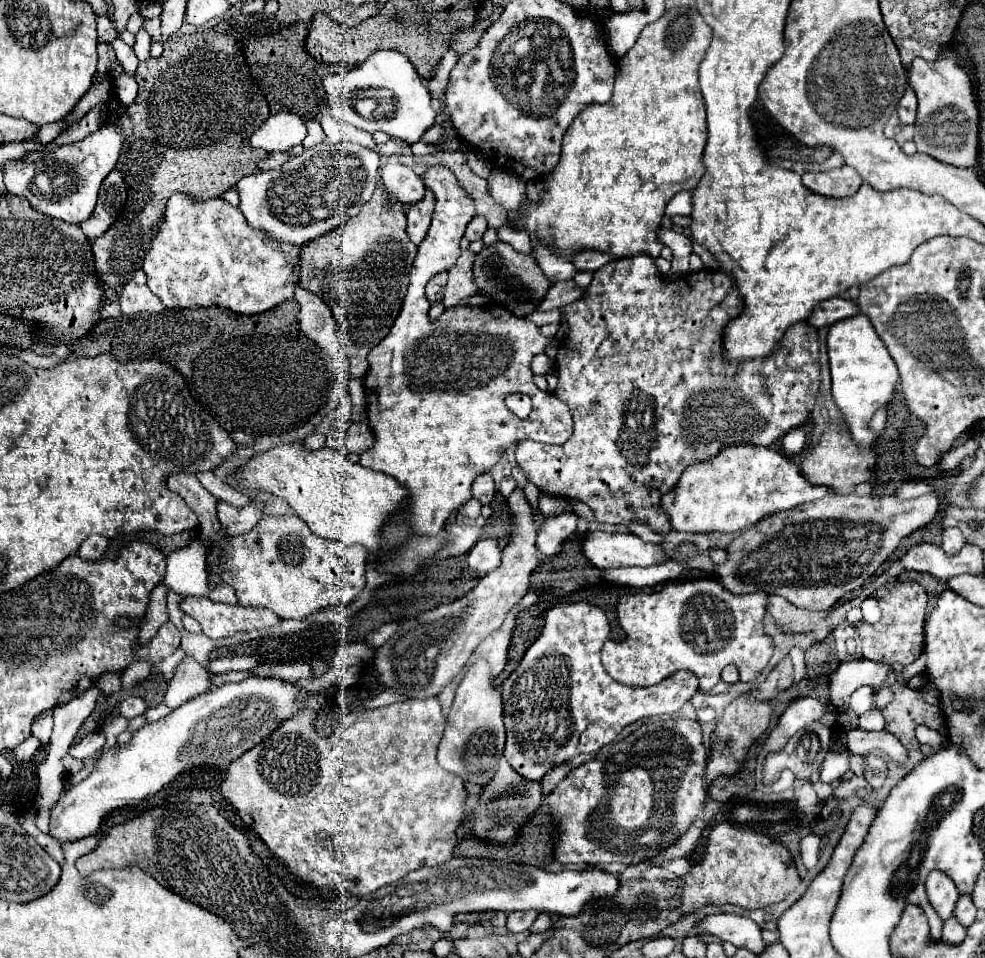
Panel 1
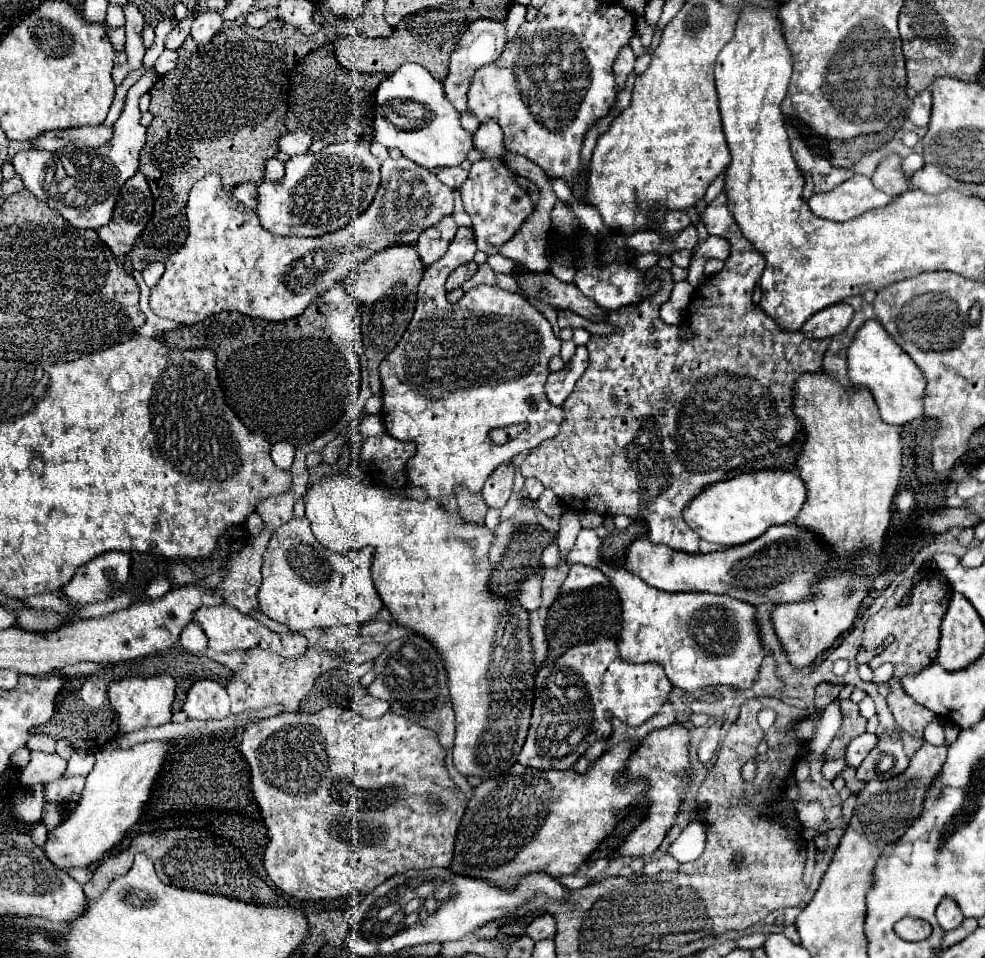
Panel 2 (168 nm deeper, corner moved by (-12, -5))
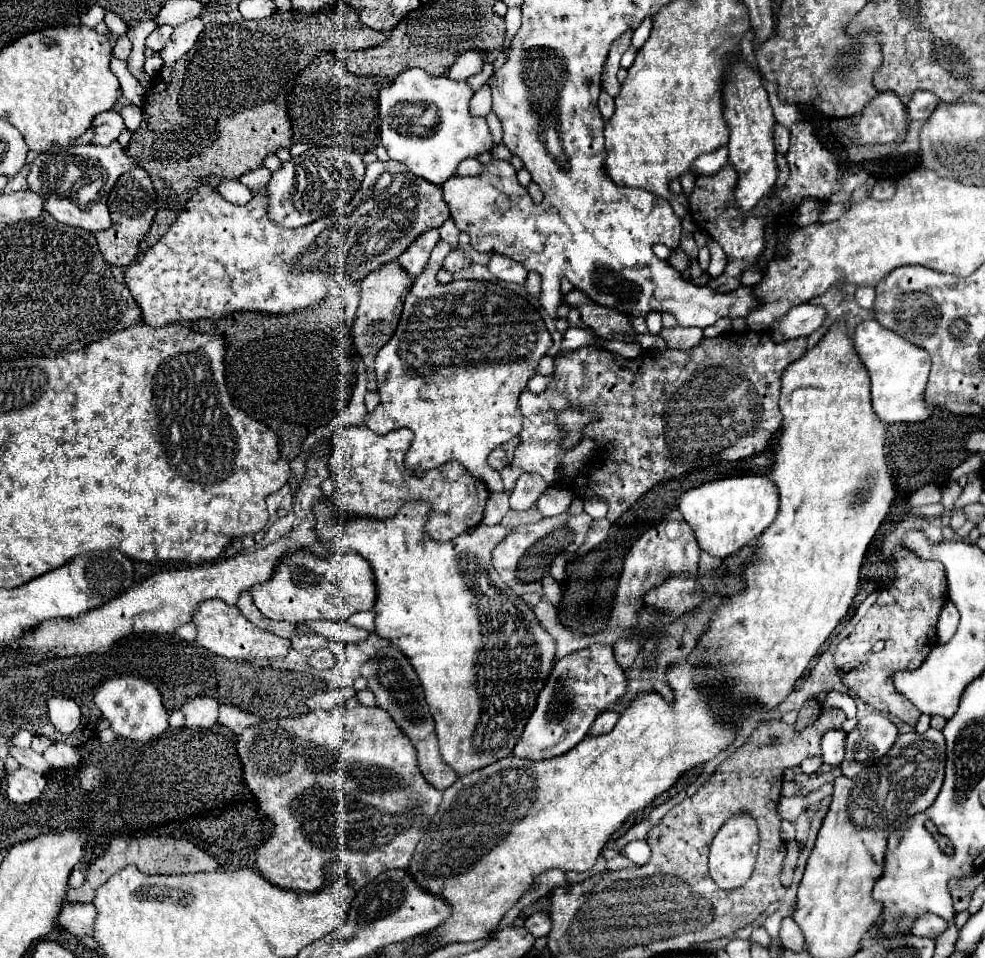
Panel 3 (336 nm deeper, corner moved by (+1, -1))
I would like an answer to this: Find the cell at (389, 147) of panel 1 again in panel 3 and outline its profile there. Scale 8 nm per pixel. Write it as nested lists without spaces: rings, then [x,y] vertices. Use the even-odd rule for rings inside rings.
[[[467,159],[467,161],[463,161],[463,163],[459,165],[457,173],[459,173],[459,175],[479,175],[483,167],[485,167],[485,165],[483,165],[481,161],[477,161],[477,159]]]

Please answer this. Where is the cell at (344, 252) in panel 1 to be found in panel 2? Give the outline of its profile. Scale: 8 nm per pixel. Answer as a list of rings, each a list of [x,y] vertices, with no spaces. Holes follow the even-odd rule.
[[[402,243],[398,247],[386,247],[386,251],[378,251],[370,255],[370,259],[364,259],[364,263],[360,263],[354,273],[346,275],[346,279],[340,281],[340,285],[358,303],[358,309],[362,315],[362,343],[368,357],[370,389],[378,397],[380,397],[378,365],[398,345],[398,341],[402,339],[414,315],[416,291],[418,291],[422,273],[424,273],[424,263],[418,251],[414,249],[414,245]]]

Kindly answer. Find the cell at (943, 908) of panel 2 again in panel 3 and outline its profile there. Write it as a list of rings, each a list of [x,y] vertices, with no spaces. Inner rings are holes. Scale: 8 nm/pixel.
[[[925,913],[925,915],[915,919],[915,923],[911,927],[911,935],[937,939],[945,929],[947,929],[947,921],[943,917],[933,915],[933,913]]]

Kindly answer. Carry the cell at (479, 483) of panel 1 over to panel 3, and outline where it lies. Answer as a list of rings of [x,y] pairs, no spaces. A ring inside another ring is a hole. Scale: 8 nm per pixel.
[[[497,447],[489,453],[489,465],[497,471],[501,471],[505,465],[507,465],[507,455],[505,455],[505,449],[503,447]]]

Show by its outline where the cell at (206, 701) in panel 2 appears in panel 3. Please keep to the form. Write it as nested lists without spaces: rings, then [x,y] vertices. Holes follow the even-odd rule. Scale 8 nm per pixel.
[[[195,697],[193,701],[185,703],[181,711],[185,713],[185,725],[187,727],[209,729],[217,723],[219,703],[211,697]]]

